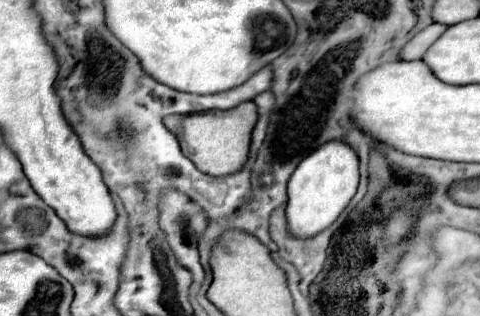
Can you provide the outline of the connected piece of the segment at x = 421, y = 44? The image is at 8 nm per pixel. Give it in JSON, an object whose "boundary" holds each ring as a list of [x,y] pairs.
{"boundary":[[[431,23],[425,29],[421,29],[399,53],[401,59],[405,61],[413,61],[413,59],[421,59],[421,55],[429,49],[429,45],[437,39],[437,35],[441,35],[447,27],[441,23]]]}

